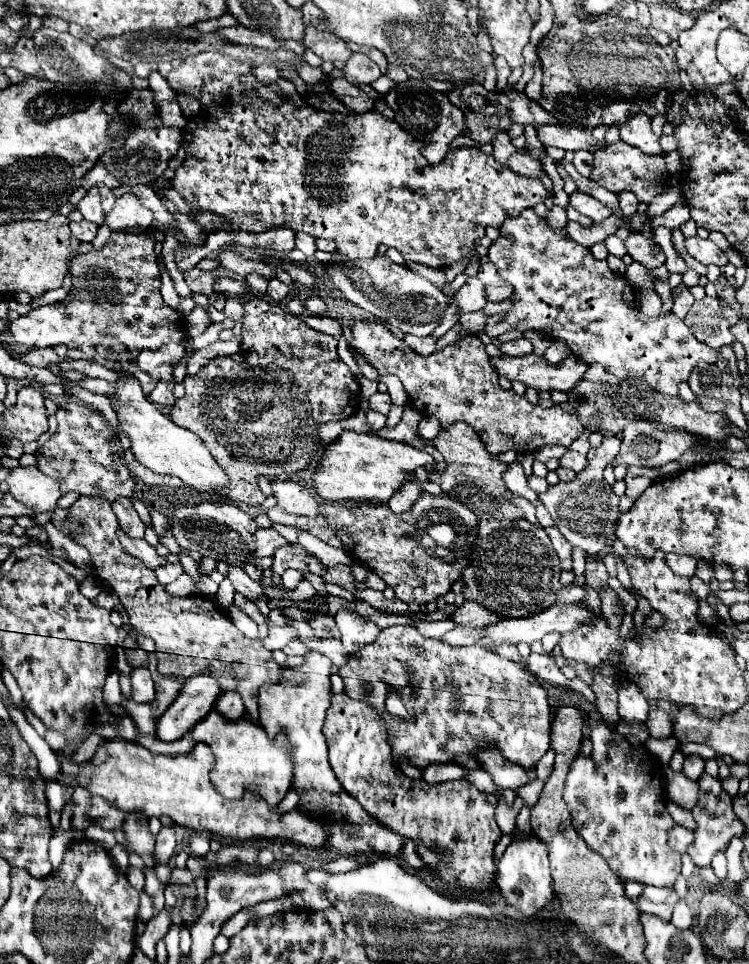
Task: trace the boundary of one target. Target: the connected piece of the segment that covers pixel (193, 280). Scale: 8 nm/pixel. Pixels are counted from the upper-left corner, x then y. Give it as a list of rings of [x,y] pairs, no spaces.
[[[191,268],[185,272],[185,282],[187,286],[193,290],[193,292],[199,292],[199,294],[205,294],[205,296],[211,296],[215,290],[215,282],[217,278],[223,276],[223,272],[219,268],[215,270],[201,270],[201,268]]]

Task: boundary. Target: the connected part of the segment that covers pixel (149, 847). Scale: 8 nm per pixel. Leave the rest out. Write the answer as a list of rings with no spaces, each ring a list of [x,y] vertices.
[[[127,814],[125,816],[125,822],[123,822],[123,830],[125,830],[125,836],[127,836],[127,850],[133,850],[137,854],[143,856],[145,864],[147,866],[153,866],[153,844],[155,844],[155,838],[151,836],[149,828],[147,828],[147,818],[143,818],[143,824],[137,822],[137,816],[135,814]]]

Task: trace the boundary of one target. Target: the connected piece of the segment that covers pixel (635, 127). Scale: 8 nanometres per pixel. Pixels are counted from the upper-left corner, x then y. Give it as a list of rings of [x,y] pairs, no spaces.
[[[637,114],[629,118],[625,124],[619,124],[619,130],[621,140],[625,140],[629,146],[637,146],[639,150],[645,150],[645,154],[663,154],[659,138],[651,130],[649,116]]]

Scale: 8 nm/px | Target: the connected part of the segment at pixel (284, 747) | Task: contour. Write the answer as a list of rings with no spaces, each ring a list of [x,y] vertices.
[[[209,712],[197,726],[193,726],[191,732],[186,733],[181,739],[174,742],[164,742],[153,735],[143,734],[138,729],[137,743],[151,752],[163,755],[187,753],[192,748],[192,739],[203,740],[211,746],[211,752],[215,754],[215,766],[211,772],[211,780],[219,794],[225,798],[241,798],[245,790],[255,792],[257,796],[265,798],[271,808],[275,808],[285,792],[289,790],[293,782],[293,746],[285,732],[277,734],[275,738],[269,738],[265,728],[249,718],[239,718],[235,722],[225,720],[217,712]]]

